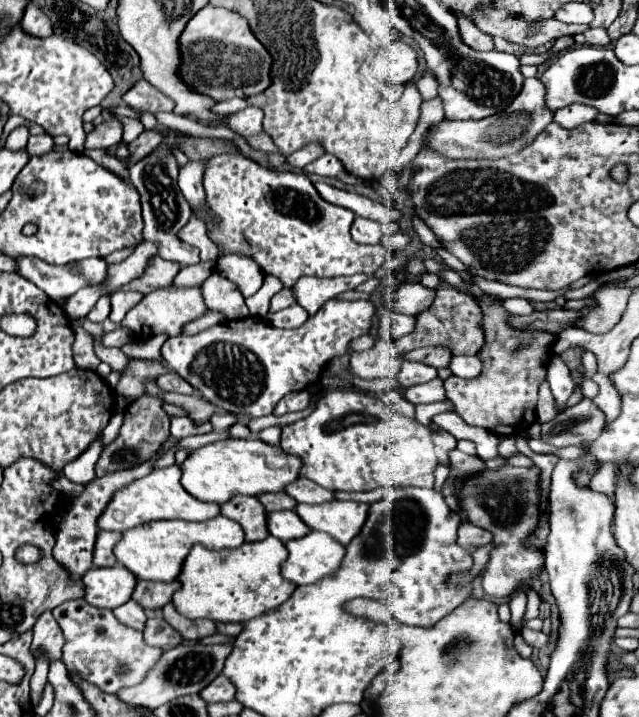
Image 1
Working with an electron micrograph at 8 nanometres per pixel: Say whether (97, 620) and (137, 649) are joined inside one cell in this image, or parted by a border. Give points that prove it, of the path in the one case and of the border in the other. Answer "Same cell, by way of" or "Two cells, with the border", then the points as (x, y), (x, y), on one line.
Same cell, by way of (119, 631)

